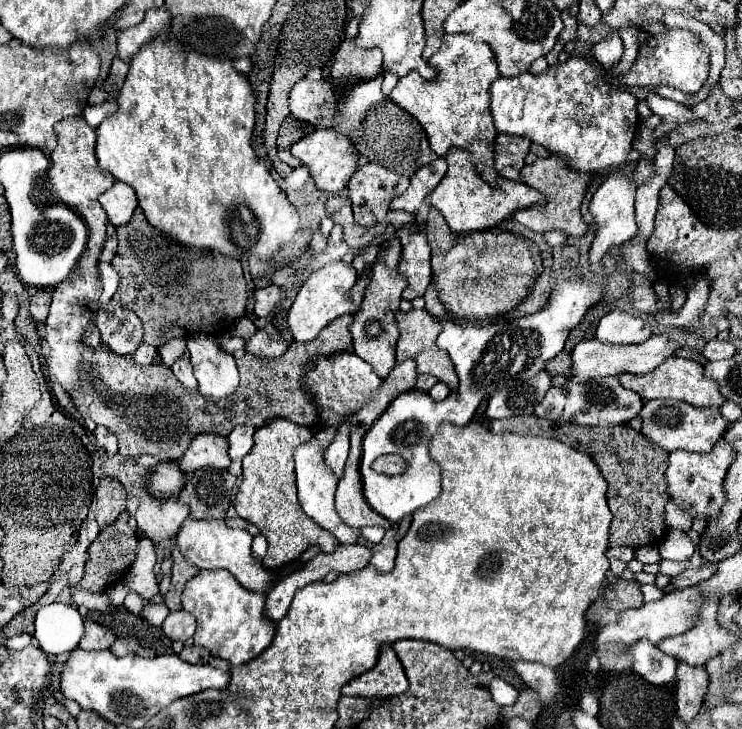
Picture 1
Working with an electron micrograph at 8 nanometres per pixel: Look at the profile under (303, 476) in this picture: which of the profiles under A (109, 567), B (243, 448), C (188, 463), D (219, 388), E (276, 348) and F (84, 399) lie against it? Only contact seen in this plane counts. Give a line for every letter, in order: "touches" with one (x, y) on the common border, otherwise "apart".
A: apart
B: apart
C: apart
D: apart
E: apart
F: touches (326, 426)

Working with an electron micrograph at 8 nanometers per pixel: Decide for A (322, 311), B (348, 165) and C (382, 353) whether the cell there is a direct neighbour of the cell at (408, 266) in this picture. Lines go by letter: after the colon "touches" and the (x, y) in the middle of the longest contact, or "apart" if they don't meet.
A: apart
B: apart
C: touches (399, 272)

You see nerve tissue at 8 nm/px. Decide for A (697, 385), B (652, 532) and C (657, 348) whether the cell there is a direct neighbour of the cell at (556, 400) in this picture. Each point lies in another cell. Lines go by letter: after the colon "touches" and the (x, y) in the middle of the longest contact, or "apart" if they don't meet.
A: touches (628, 388)
B: touches (578, 424)
C: touches (578, 381)

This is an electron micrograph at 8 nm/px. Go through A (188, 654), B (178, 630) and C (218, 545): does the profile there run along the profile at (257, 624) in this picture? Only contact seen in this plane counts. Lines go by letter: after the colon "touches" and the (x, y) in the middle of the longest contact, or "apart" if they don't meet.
A: touches (204, 648)
B: touches (194, 618)
C: touches (234, 578)

